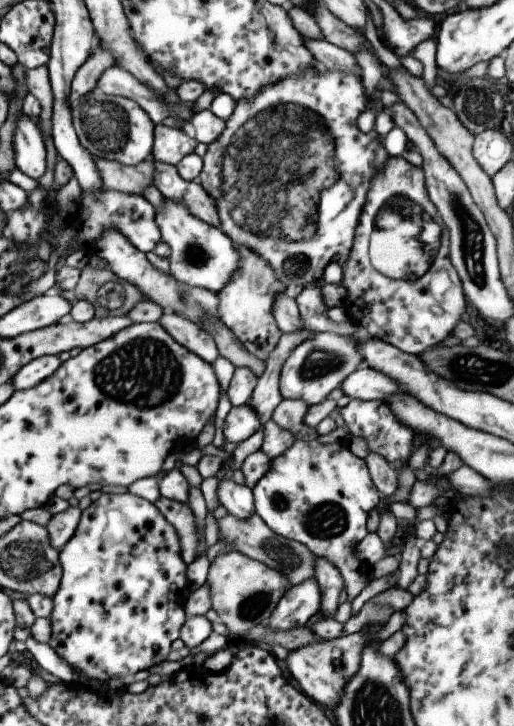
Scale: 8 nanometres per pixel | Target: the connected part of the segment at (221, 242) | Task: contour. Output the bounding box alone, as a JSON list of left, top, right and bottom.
[153,198,239,292]

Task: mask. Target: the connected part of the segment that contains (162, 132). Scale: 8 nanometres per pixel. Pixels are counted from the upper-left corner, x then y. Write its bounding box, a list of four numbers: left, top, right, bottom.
[150,123,197,166]

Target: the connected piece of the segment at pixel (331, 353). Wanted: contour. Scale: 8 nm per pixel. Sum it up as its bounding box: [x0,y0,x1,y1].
[278,332,363,406]

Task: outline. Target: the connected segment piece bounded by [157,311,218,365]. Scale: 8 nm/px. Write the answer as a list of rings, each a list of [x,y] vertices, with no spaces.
[[[163,311],[157,324],[166,330],[175,342],[199,356],[201,360],[210,365],[215,362],[218,348],[214,340],[207,331],[197,326],[192,320],[187,320],[171,311]]]

